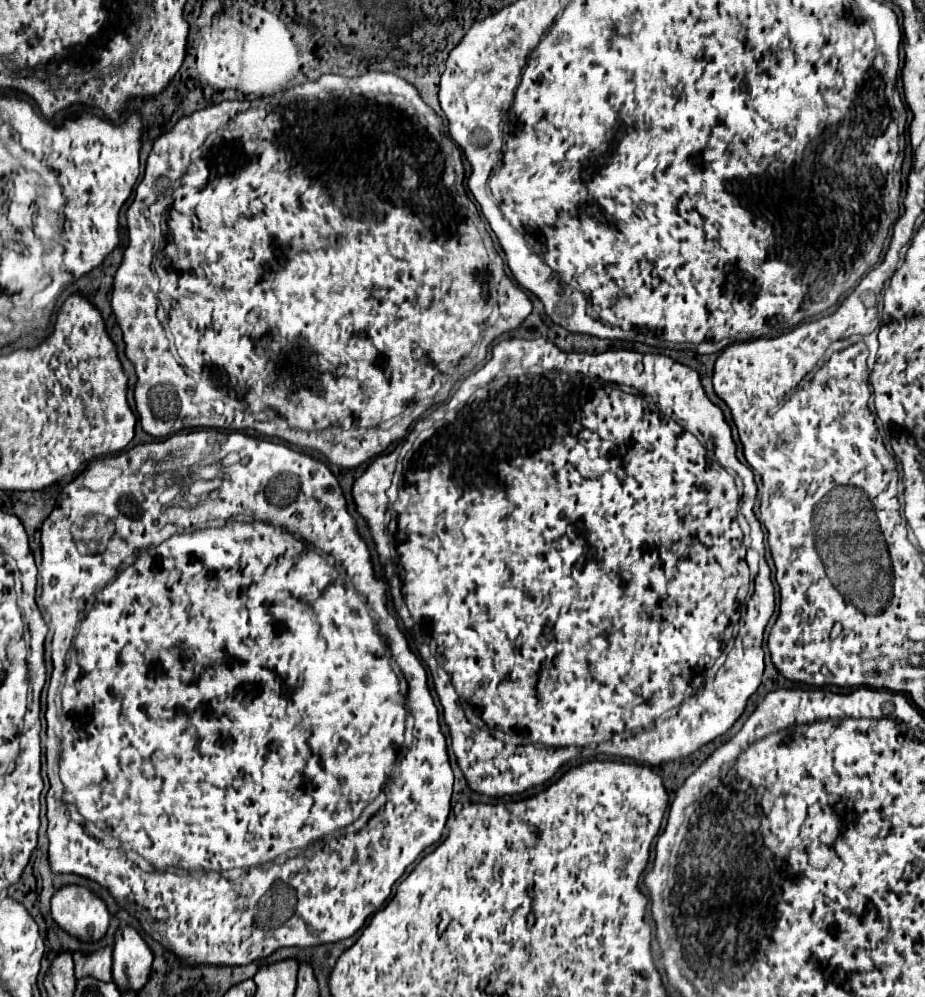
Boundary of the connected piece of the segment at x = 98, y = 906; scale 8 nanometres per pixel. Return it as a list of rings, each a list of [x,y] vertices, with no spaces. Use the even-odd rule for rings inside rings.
[[[62,887],[52,897],[52,919],[72,937],[96,943],[110,925],[110,913],[102,899],[86,887]]]

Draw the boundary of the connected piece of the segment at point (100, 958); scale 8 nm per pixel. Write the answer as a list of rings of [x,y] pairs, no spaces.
[[[102,947],[96,953],[74,953],[76,979],[94,977],[98,981],[112,981],[112,947]]]

